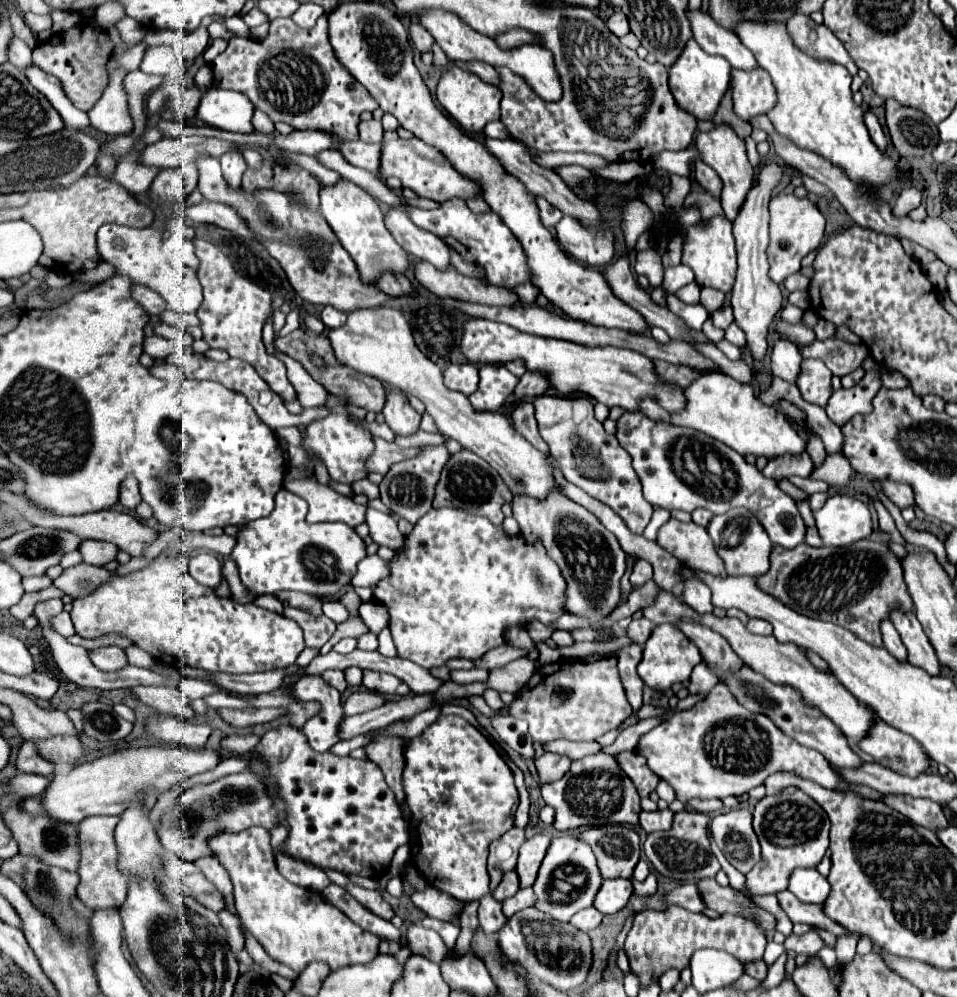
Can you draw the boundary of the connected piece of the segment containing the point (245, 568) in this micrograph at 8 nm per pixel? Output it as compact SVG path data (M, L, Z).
M286 488L276 494L276 508L270 516L248 522L236 536L232 558L238 564L242 584L256 594L298 590L316 596L332 596L346 588L356 566L366 558L364 540L348 524L308 524L304 500Z

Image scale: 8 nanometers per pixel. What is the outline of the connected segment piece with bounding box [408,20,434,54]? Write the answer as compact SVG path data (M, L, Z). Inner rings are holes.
M410 22L410 26L408 26L408 32L410 32L410 38L412 38L412 44L414 44L414 48L420 52L420 54L424 54L424 52L430 52L432 50L432 44L434 44L434 40L432 40L432 36L428 34L428 30L426 28L422 28L418 22Z

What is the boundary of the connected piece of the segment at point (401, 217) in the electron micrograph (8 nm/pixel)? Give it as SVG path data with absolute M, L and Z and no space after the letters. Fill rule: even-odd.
M388 208L384 214L386 228L394 236L394 240L412 256L426 260L434 264L436 268L448 268L450 266L450 256L448 256L448 246L438 238L432 236L432 232L418 228L408 220L406 212L400 212L396 208Z

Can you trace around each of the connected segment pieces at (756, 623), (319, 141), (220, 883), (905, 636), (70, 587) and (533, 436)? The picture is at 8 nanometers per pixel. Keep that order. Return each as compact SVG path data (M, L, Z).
M750 620L750 622L746 624L746 628L748 628L752 634L760 634L760 636L772 634L772 626L770 626L768 622L764 622L764 620Z
M294 130L288 136L278 134L274 138L274 142L282 150L302 152L302 154L310 154L310 156L316 156L316 154L336 146L336 140L332 140L332 136L328 136L328 132L316 132L316 130Z
M200 858L196 860L196 866L206 874L206 878L226 896L226 902L228 902L228 908L232 910L234 908L234 902L232 902L232 880L228 880L228 872L224 872L224 866L220 864L220 860L216 858Z
M894 610L892 612L892 624L898 630L904 646L908 648L908 662L926 670L930 676L940 674L940 662L934 654L932 644L928 644L928 638L924 630L920 628L920 622L912 612Z
M78 564L60 574L60 578L54 580L54 586L64 590L72 598L88 596L94 588L110 580L112 574L102 566L90 566L90 564Z
M518 402L514 406L514 410L512 410L512 424L514 424L516 432L522 434L534 448L538 448L540 452L548 454L548 444L538 434L538 426L536 426L532 402Z

